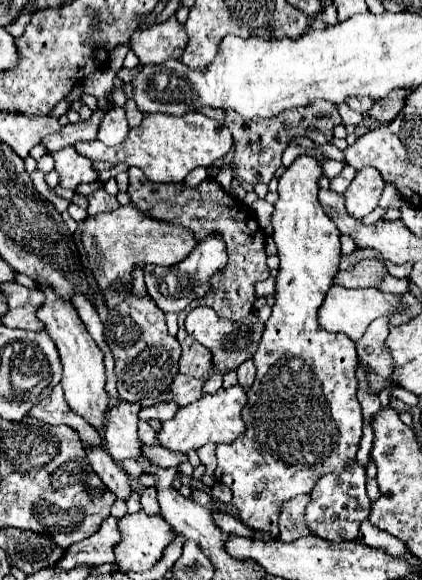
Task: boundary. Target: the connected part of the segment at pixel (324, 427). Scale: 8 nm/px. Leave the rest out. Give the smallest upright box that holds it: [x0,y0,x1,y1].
[214,157,362,539]

